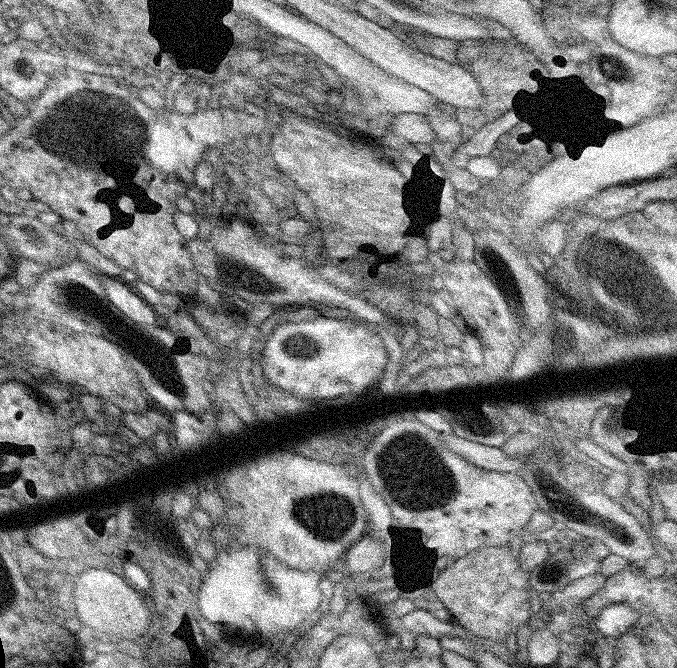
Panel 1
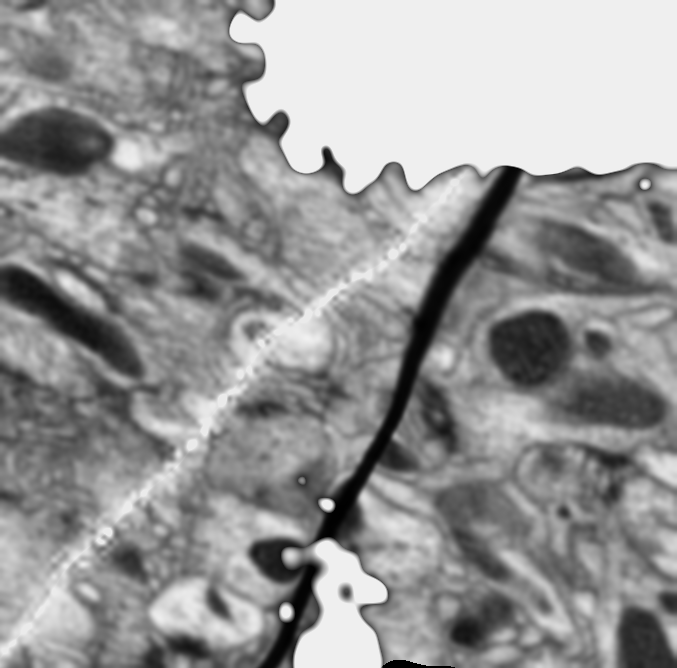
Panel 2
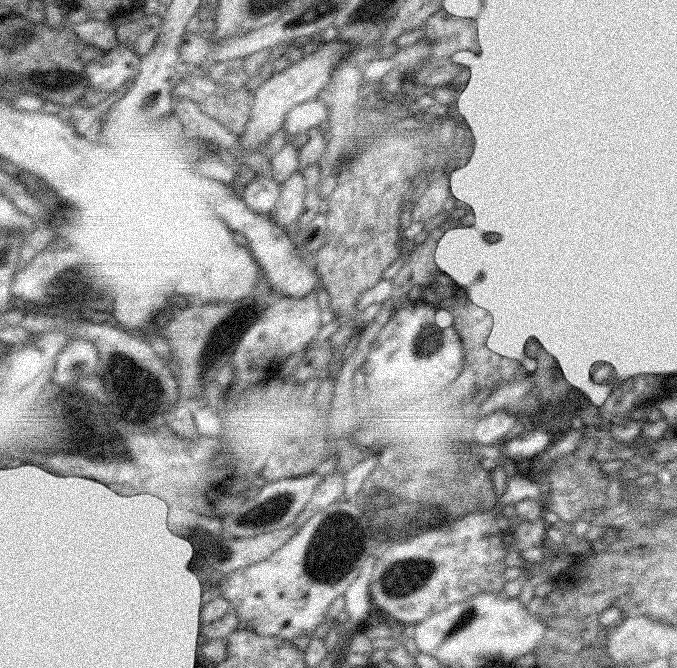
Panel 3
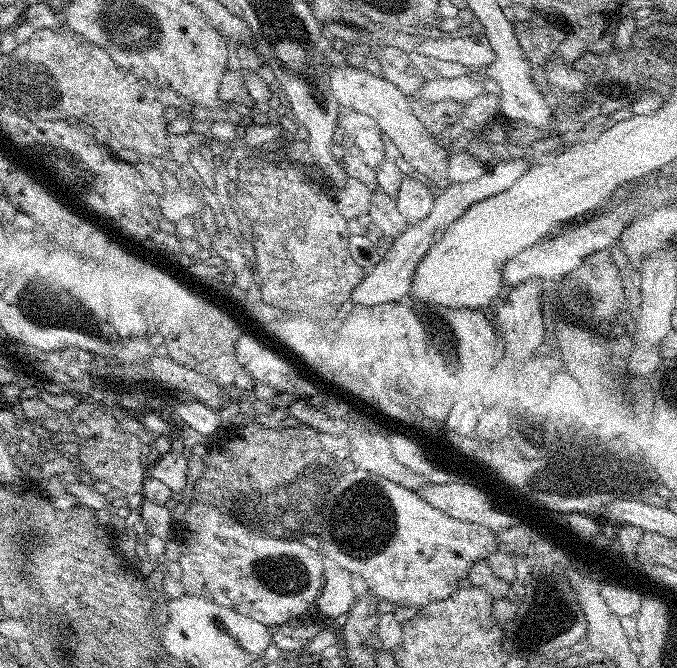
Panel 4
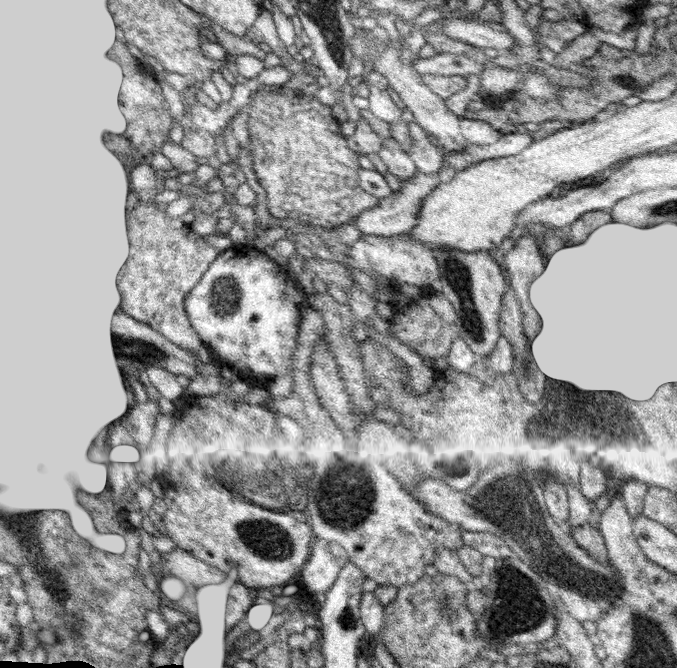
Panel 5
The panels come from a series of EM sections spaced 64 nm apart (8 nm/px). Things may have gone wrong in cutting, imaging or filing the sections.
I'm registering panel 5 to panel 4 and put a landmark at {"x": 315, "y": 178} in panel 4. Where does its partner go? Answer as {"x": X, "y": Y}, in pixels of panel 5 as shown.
{"x": 327, "y": 117}

